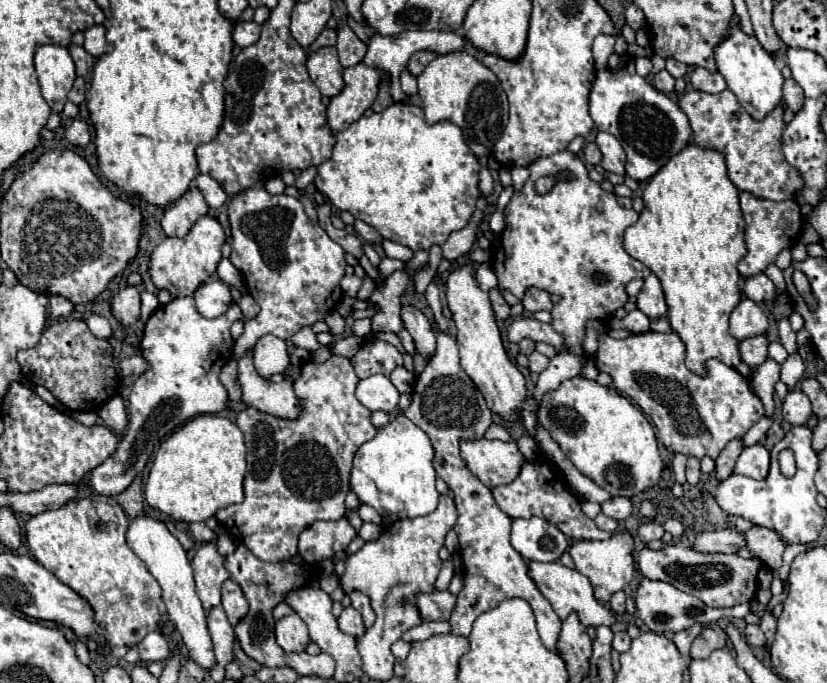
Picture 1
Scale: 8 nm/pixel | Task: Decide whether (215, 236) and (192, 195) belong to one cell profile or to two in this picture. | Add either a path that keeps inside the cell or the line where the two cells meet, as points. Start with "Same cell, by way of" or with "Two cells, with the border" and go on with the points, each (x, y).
Two cells, with the border (166, 237), (185, 237), (199, 218), (210, 214)

